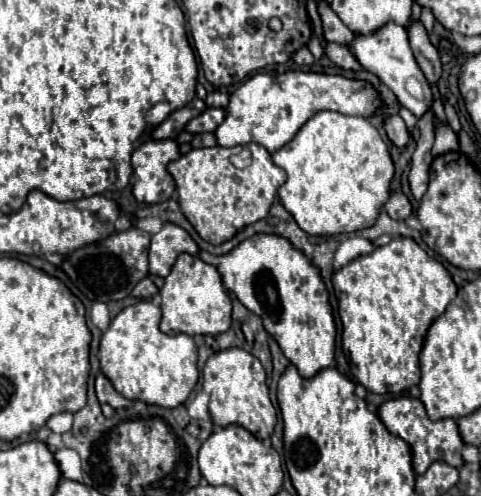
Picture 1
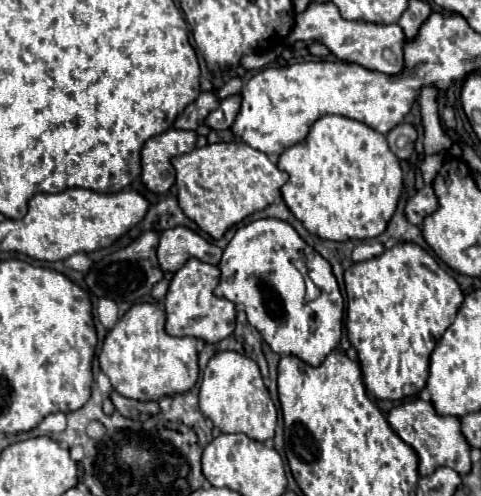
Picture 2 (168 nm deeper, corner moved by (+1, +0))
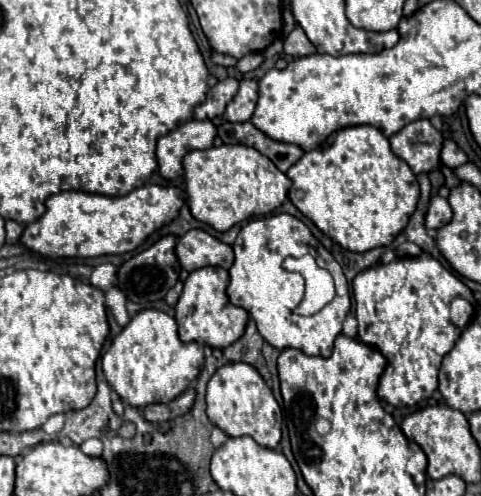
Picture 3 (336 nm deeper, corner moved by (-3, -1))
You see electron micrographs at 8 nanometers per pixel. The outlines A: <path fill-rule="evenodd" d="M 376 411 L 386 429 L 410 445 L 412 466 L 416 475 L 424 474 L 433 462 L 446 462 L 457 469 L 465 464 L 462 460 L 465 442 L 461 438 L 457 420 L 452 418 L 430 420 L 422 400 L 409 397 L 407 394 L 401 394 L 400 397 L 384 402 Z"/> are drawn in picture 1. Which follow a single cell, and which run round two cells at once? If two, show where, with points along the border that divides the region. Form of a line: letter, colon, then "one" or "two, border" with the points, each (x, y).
A: one

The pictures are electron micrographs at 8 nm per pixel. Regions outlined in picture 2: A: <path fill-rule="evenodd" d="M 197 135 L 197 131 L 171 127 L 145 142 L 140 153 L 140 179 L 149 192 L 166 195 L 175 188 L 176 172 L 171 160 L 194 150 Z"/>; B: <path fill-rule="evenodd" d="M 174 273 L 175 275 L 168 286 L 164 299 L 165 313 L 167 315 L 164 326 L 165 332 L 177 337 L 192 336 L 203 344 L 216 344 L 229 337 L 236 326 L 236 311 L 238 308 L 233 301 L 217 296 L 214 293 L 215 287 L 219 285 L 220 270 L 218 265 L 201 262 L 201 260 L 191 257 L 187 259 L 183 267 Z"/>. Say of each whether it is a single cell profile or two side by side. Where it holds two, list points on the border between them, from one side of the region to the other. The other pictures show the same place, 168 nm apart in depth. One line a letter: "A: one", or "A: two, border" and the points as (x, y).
A: one
B: one

